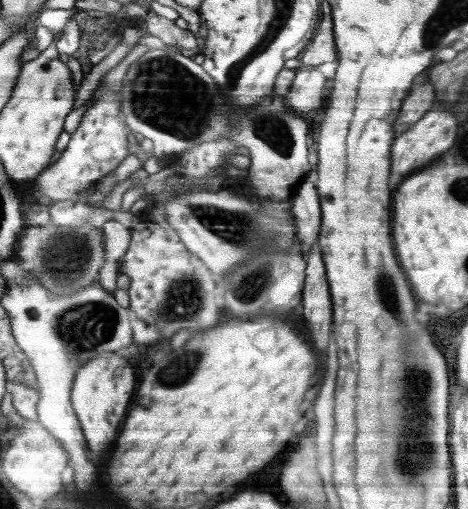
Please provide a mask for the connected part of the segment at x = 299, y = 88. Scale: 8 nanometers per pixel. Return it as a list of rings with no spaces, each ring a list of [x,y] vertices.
[[[318,66],[298,67],[289,93],[282,100],[292,112],[311,112],[325,92],[325,74]]]

